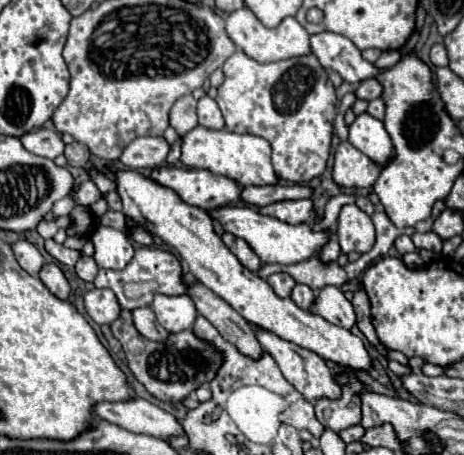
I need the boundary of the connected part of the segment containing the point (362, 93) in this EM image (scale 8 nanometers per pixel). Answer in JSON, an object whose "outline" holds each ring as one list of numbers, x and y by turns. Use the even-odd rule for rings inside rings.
{"outline":[[364,80,360,82,360,86,356,88,356,98,358,100,376,100,382,94,382,86,378,84,378,80]]}

